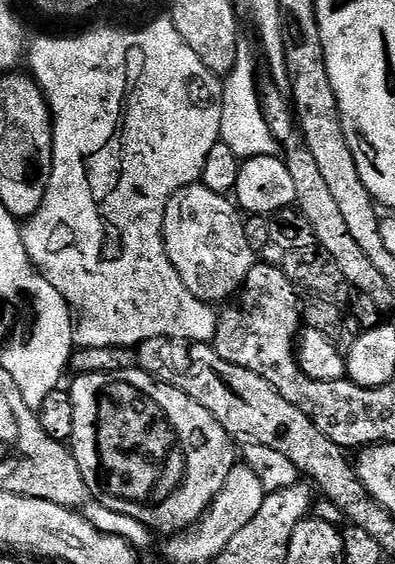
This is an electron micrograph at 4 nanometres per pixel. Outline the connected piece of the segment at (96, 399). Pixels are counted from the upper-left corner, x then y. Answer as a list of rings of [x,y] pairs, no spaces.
[[[139,367],[131,368],[125,372],[115,372],[114,374],[91,372],[90,374],[76,376],[73,381],[72,388],[70,387],[70,395],[74,408],[74,434],[70,441],[70,447],[78,462],[78,470],[82,470],[82,478],[88,487],[89,497],[95,503],[106,506],[106,510],[126,514],[126,518],[134,518],[157,533],[160,531],[168,532],[167,534],[176,534],[198,523],[204,511],[212,505],[214,498],[222,490],[222,486],[226,486],[226,482],[230,478],[230,470],[235,468],[238,463],[238,452],[232,449],[234,441],[229,436],[228,431],[214,418],[214,414],[210,414],[210,410],[206,410],[206,406],[198,406],[198,402],[194,402],[194,398],[182,394],[182,390],[178,390],[169,384],[160,383],[150,374],[141,372]]]

